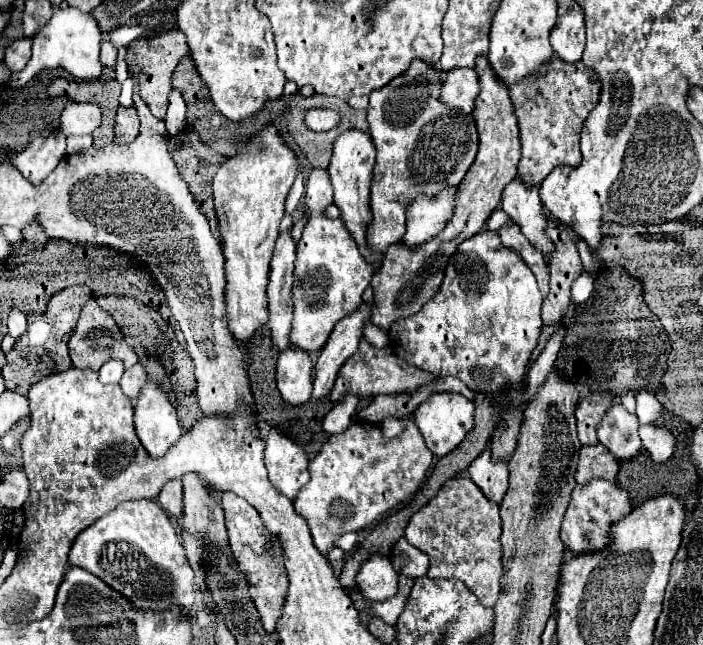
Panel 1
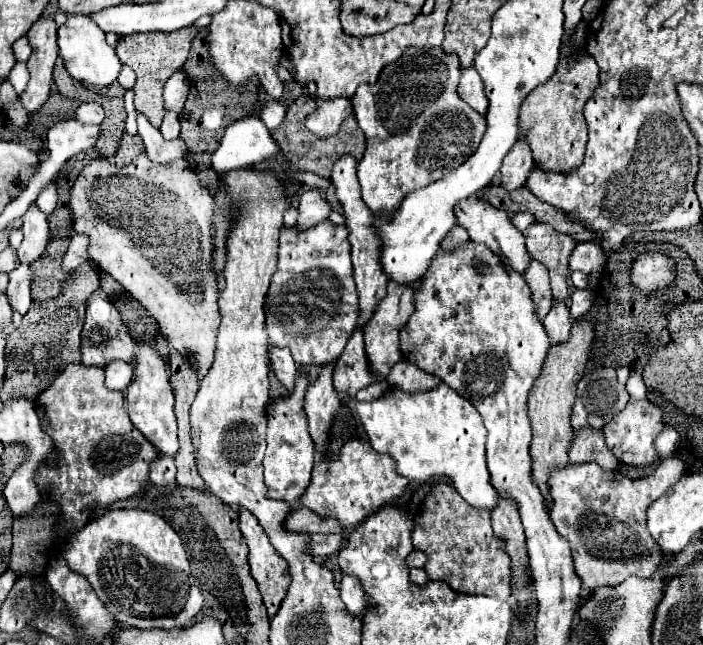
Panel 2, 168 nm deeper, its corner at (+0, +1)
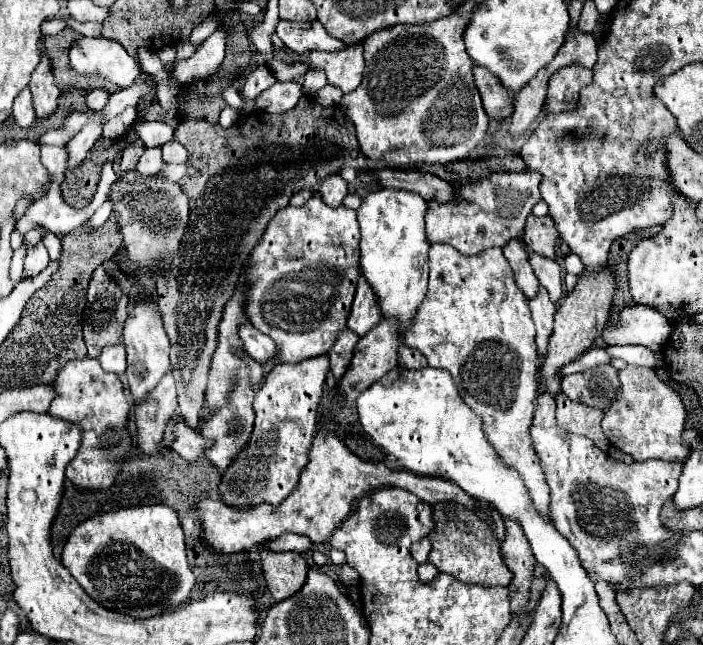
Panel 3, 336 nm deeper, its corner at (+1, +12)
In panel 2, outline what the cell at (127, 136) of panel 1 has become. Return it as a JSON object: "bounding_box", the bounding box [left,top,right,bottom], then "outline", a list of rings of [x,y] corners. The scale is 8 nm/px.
{"bounding_box":[114,133,144,165],"outline":[[[124,133],[122,139],[120,139],[120,145],[118,145],[118,151],[114,155],[114,161],[118,165],[126,165],[126,163],[130,163],[142,151],[144,151],[142,137],[140,135],[128,135],[128,133]]]}

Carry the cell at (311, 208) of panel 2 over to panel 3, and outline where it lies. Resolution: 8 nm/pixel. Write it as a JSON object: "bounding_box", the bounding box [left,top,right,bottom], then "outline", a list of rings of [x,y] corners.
{"bounding_box":[319,174,347,206],"outline":[[[333,174],[321,184],[319,192],[329,206],[341,206],[343,198],[347,196],[347,182],[339,174]]]}

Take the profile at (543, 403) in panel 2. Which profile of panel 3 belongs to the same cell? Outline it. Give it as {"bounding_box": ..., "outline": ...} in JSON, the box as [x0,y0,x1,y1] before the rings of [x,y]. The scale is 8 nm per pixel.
{"bounding_box":[541,266,617,396],"outline":[[[601,266],[601,270],[593,272],[593,270],[583,270],[583,274],[579,276],[577,286],[573,288],[573,292],[569,292],[561,302],[559,308],[555,312],[555,330],[549,338],[549,352],[547,358],[541,366],[541,380],[547,388],[547,392],[551,396],[555,396],[561,390],[561,380],[557,378],[557,372],[577,360],[583,352],[587,352],[593,346],[593,340],[597,336],[601,336],[603,326],[609,318],[609,310],[613,306],[613,296],[615,296],[617,284],[615,284],[615,274],[609,270],[609,266]]]}

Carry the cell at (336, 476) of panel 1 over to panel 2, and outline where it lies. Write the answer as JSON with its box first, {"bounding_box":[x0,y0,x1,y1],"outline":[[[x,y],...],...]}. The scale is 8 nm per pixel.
{"bounding_box":[300,435,408,529],"outline":[[[352,435],[340,449],[340,455],[330,461],[314,463],[312,483],[300,497],[300,503],[322,519],[336,519],[342,529],[354,529],[366,517],[398,499],[408,485],[408,479],[398,475],[390,455],[382,455],[358,435]]]}

